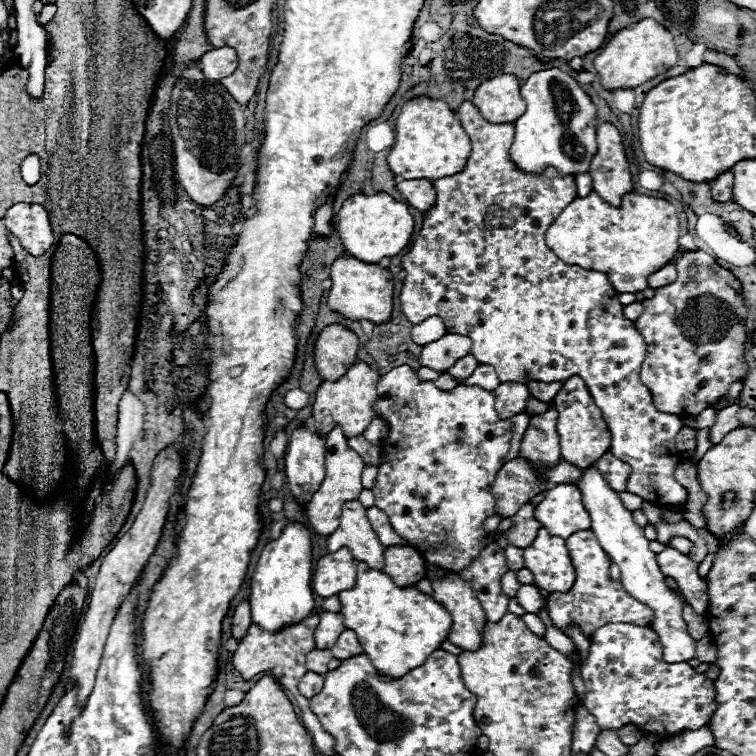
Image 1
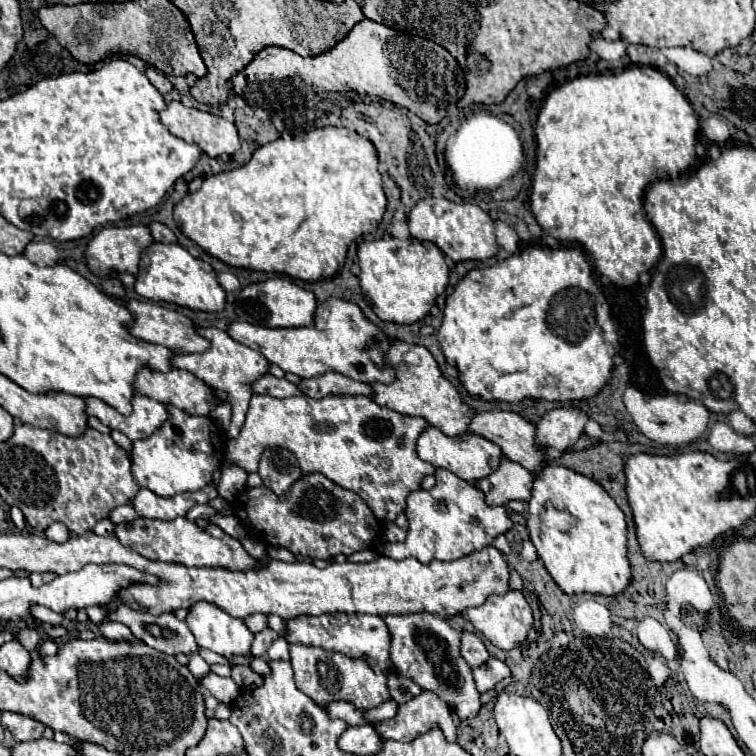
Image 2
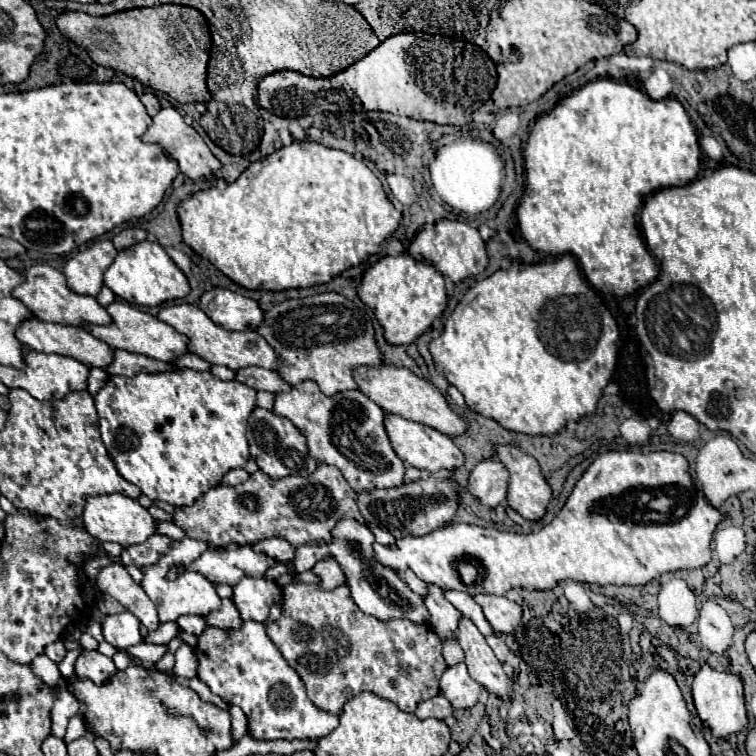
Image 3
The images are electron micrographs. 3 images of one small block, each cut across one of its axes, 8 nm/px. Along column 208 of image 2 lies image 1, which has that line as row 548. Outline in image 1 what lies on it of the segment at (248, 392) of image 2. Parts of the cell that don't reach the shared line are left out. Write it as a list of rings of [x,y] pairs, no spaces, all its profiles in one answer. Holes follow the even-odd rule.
[[[354,500],[346,502],[340,514],[340,526],[334,534],[328,536],[328,550],[336,552],[346,546],[352,552],[352,558],[358,562],[366,562],[374,570],[384,568],[384,546],[380,544],[378,536],[374,534],[368,518],[366,508]]]

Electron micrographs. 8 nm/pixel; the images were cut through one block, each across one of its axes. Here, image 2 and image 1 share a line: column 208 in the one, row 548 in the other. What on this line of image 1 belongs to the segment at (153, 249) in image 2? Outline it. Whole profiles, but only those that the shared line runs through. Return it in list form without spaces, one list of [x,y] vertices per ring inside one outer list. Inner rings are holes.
[[[288,522],[286,530],[278,540],[270,540],[260,554],[252,576],[250,608],[252,624],[264,628],[266,632],[278,632],[284,626],[296,624],[312,614],[314,596],[312,596],[312,542],[310,532],[302,524]]]

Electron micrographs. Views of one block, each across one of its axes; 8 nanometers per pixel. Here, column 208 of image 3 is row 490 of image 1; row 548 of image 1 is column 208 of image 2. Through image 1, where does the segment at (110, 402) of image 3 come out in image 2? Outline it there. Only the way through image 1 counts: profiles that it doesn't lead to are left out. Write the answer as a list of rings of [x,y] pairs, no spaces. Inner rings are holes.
[[[170,406],[170,424],[162,424],[154,436],[136,440],[132,450],[132,474],[140,488],[148,488],[162,498],[204,488],[224,458],[224,434],[206,416],[190,416]]]

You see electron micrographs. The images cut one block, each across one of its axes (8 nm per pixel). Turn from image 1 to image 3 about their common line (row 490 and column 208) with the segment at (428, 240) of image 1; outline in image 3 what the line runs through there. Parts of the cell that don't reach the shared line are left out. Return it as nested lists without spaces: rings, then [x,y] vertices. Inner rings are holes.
[[[248,620],[240,630],[220,630],[220,628],[208,628],[200,638],[196,646],[198,656],[198,678],[214,692],[218,694],[226,704],[240,706],[248,718],[248,732],[256,740],[296,740],[296,738],[322,738],[330,734],[338,726],[338,718],[322,712],[316,708],[306,688],[300,680],[300,676],[288,666],[288,662],[282,658],[280,650],[272,644],[272,640],[266,634],[266,626],[262,622]]]

